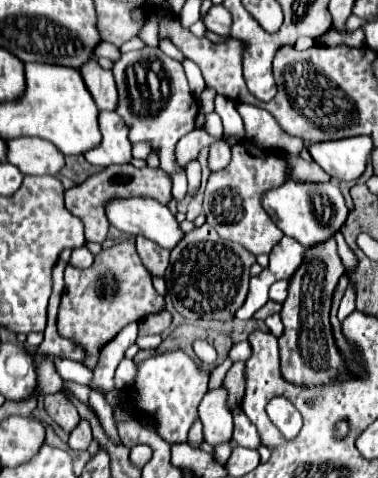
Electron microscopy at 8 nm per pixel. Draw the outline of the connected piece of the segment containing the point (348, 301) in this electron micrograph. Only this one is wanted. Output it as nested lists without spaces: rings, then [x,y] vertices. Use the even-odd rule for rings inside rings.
[[[349,284],[349,288],[347,288],[347,292],[345,292],[345,296],[343,296],[343,300],[341,300],[341,306],[339,306],[339,312],[337,312],[337,318],[339,318],[339,322],[343,322],[351,312],[355,310],[355,296],[353,296],[353,286]]]

